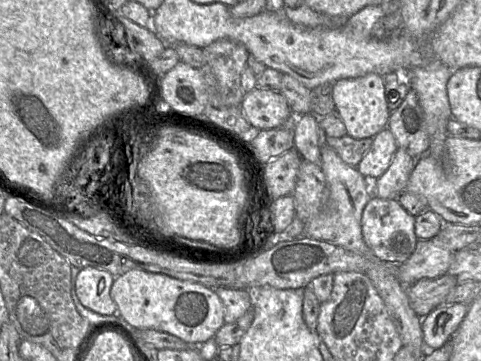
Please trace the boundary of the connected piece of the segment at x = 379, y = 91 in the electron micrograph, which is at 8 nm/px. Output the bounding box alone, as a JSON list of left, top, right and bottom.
[332,73,390,139]

